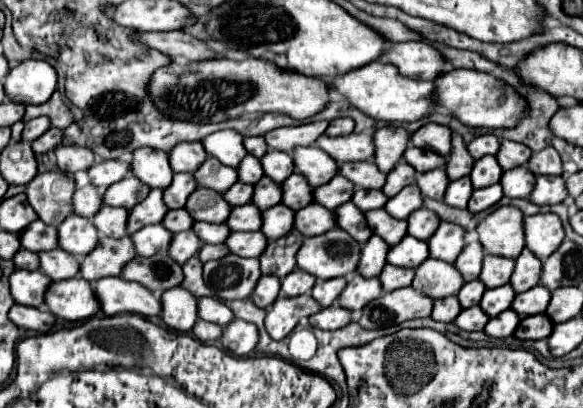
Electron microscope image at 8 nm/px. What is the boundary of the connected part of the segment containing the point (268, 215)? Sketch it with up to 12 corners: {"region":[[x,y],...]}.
{"region":[[284,204],[262,212],[260,230],[268,240],[292,230],[294,212]]}

